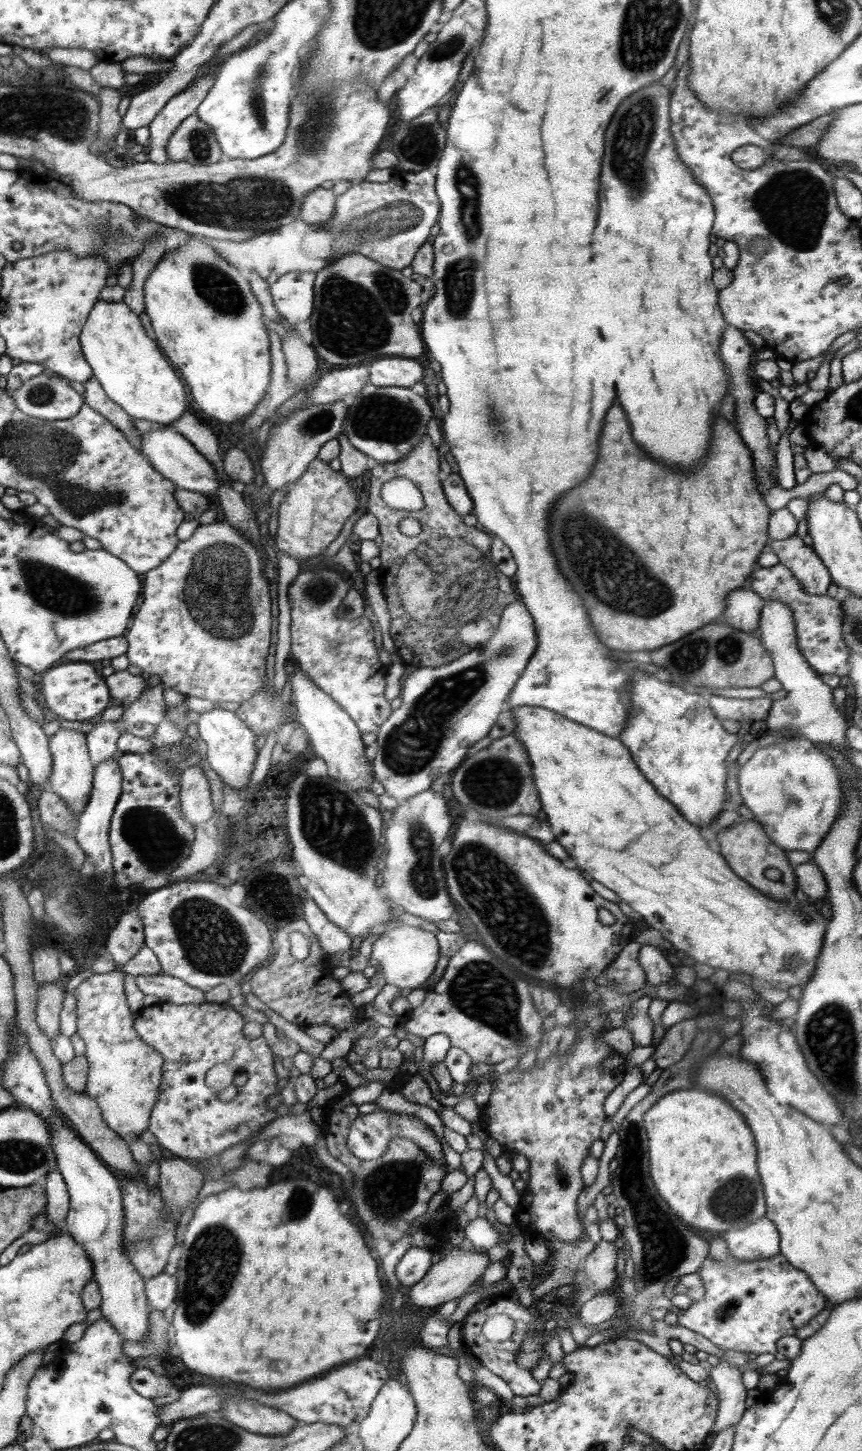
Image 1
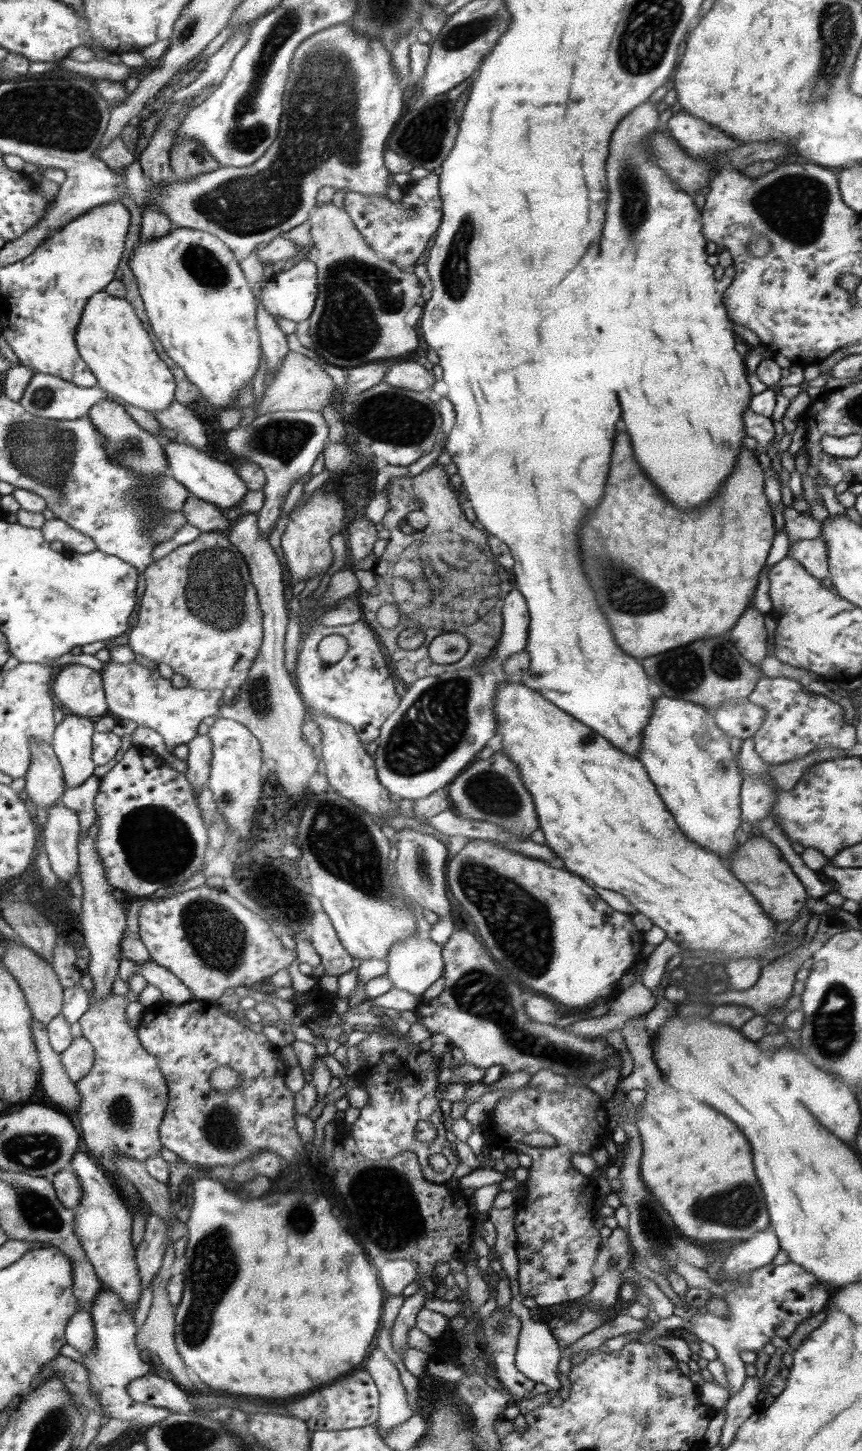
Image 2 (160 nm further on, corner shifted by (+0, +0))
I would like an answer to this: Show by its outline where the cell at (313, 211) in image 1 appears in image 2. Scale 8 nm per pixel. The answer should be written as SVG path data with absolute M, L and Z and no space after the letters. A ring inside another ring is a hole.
M332 202L316 206L309 221L313 247L318 252L315 263L318 294L314 310L308 319L309 334L311 342L314 343L313 351L319 354L321 361L348 369L366 364L370 360L402 356L406 352L416 350L418 334L414 327L404 321L406 313L422 296L423 284L416 274L412 271L403 272L395 264L381 259L368 246L344 207L337 207Z

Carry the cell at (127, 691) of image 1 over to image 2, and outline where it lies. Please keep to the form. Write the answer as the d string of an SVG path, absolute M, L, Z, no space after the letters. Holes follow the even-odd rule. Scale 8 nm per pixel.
M108 659L101 679L105 690L107 707L115 718L125 718L137 726L148 726L162 735L166 748L172 754L178 744L188 744L197 738L198 726L203 718L218 717L221 703L227 698L221 690L198 690L192 687L176 688L171 679L162 677L158 669L150 670L140 663L118 663Z

